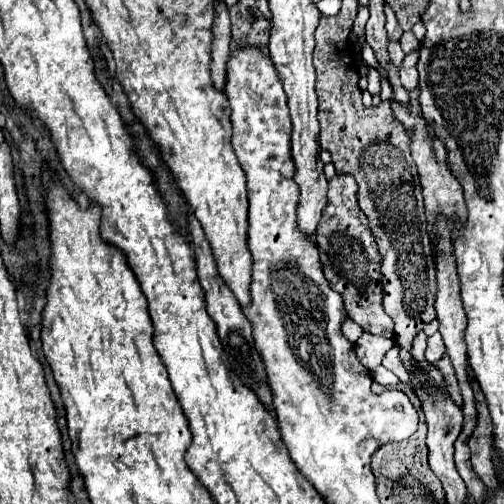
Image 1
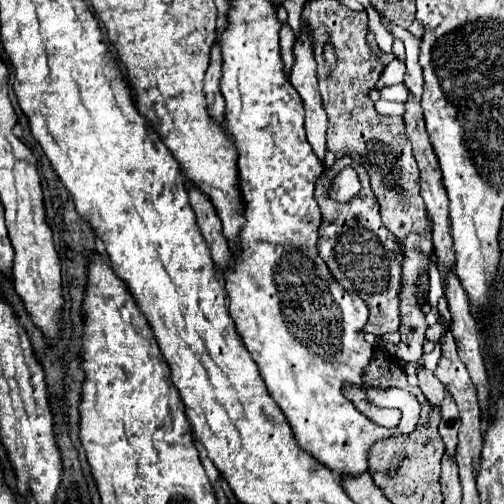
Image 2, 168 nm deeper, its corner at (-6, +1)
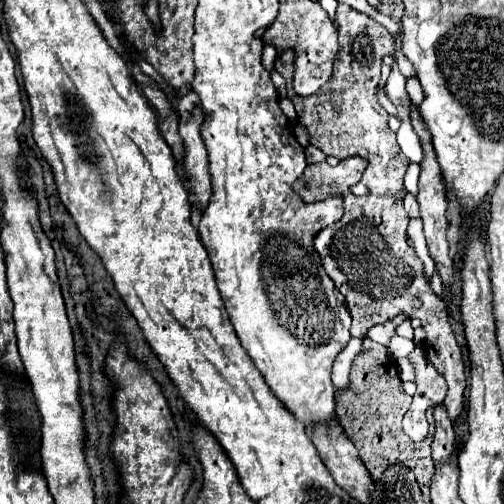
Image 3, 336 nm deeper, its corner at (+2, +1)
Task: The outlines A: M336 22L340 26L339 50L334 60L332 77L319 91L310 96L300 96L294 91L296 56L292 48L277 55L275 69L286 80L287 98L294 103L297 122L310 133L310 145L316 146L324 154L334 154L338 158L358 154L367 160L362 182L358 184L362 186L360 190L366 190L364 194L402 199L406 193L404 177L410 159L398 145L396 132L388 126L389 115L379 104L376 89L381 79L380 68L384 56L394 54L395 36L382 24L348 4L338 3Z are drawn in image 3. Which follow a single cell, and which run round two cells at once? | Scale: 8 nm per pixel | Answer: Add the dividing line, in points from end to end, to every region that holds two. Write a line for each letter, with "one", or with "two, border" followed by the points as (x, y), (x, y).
A: one

